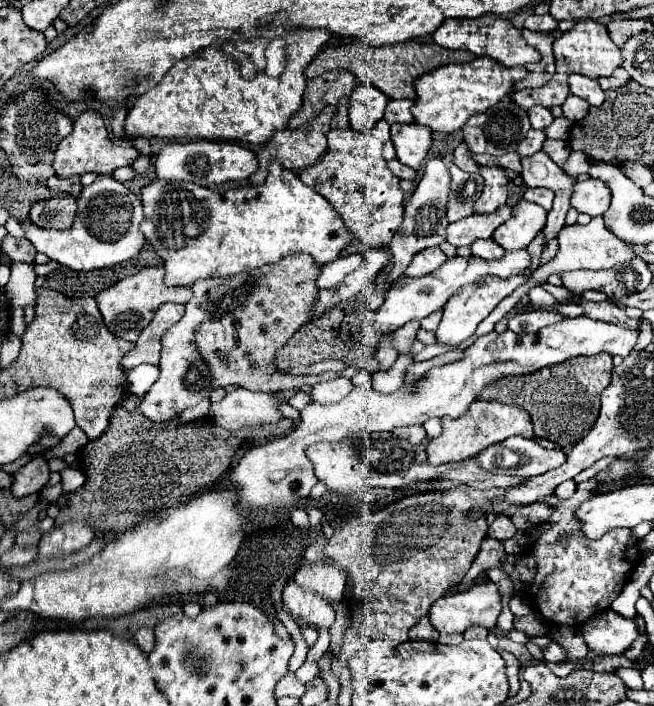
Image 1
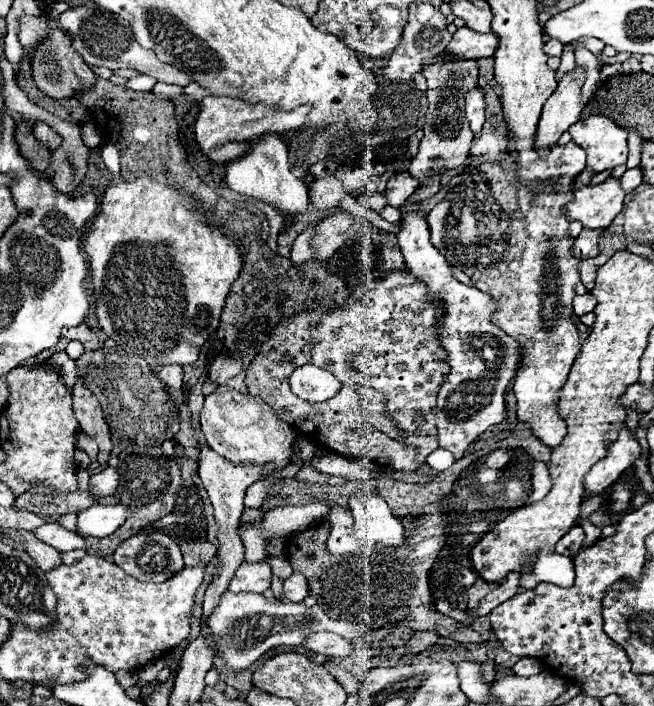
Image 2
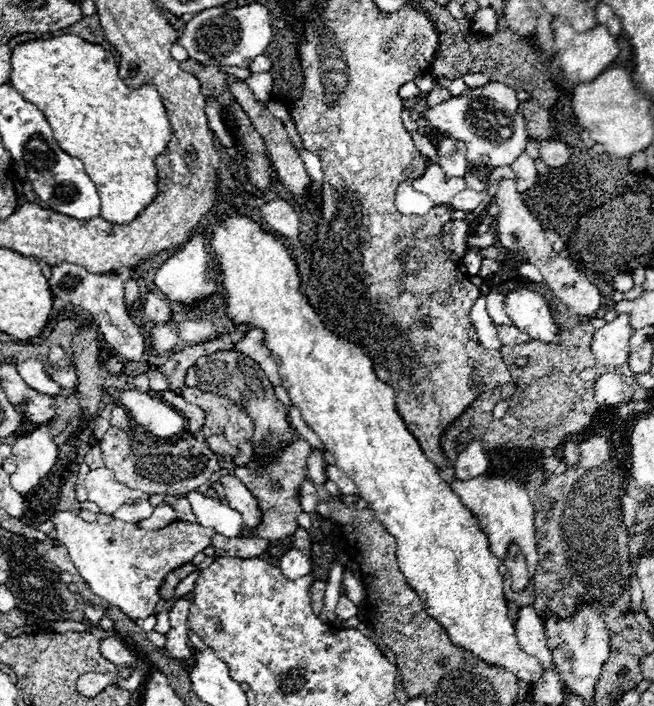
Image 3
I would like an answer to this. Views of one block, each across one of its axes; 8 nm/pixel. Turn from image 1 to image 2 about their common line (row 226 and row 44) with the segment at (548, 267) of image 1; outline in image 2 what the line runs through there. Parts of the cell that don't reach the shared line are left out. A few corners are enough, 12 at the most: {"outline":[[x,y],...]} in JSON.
{"outline":[[586,36],[568,42],[574,52],[586,48],[600,54],[606,44],[598,38]]}

